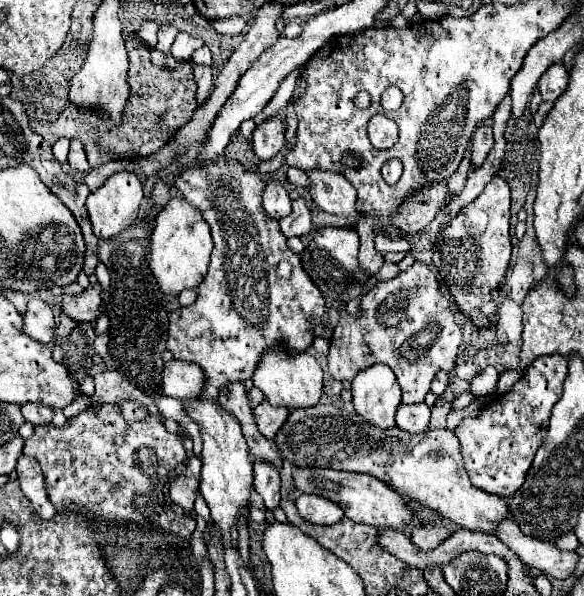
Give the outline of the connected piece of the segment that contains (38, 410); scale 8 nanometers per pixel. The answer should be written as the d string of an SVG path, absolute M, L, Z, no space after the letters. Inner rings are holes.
M27 403L21 407L21 413L25 417L25 421L33 423L35 427L41 427L41 425L49 425L51 423L51 417L53 417L53 409L51 407L43 407L39 403Z

